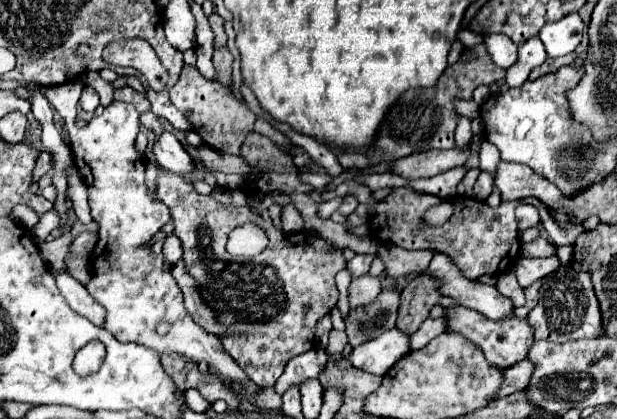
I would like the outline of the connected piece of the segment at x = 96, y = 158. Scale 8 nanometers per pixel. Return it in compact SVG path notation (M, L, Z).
M76 80L59 86L43 86L41 91L57 113L64 116L70 149L74 151L74 163L88 187L92 217L100 223L100 239L90 255L92 279L86 283L86 289L106 309L104 329L122 343L140 343L160 355L176 353L192 359L194 363L206 361L210 371L216 371L216 375L220 375L226 383L240 383L244 387L242 399L256 399L262 387L244 375L244 369L224 351L216 335L206 333L194 323L184 309L178 283L170 271L164 269L162 255L150 253L152 237L172 219L168 207L148 195L144 185L144 155L140 155L134 147L140 131L140 113L130 103L112 101L102 115L94 117L88 127L80 129L69 111L74 107L69 106L77 105L83 87L82 81Z

